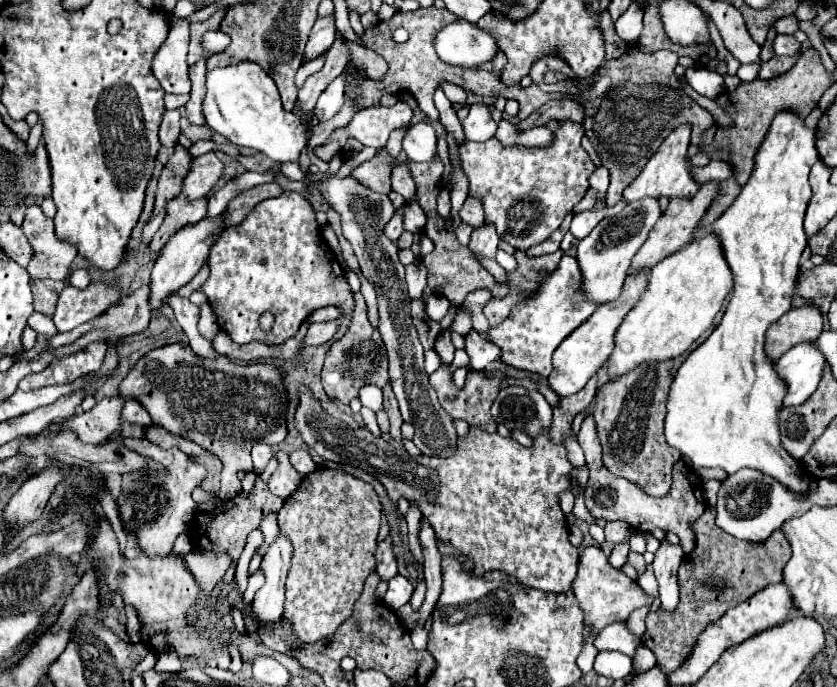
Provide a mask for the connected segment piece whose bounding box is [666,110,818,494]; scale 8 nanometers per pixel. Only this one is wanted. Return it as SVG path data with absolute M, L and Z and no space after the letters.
M778 112L754 156L754 170L750 174L750 180L746 182L738 198L716 222L702 226L696 230L696 234L692 234L692 242L704 238L704 234L716 234L720 238L726 262L732 270L734 292L722 316L722 322L714 328L710 338L700 348L690 353L678 370L670 388L666 414L666 442L682 452L690 460L692 468L722 468L728 474L734 474L740 468L756 468L798 494L808 492L814 486L814 478L804 476L800 462L790 458L788 452L780 446L778 412L786 396L786 386L774 372L774 364L764 354L764 334L770 324L774 324L782 314L790 310L792 296L796 292L796 278L800 272L798 262L802 250L806 248L802 222L806 206L812 198L808 174L816 162L818 150L814 130L804 126L804 120L796 116L796 112Z

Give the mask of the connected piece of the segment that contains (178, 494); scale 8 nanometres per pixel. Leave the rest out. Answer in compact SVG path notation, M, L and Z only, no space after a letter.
M126 438L124 446L132 452L138 452L140 456L160 464L164 468L162 472L142 468L128 474L122 474L122 490L116 498L120 520L124 530L132 530L138 536L138 548L144 556L156 558L156 556L168 556L174 540L190 528L190 522L196 514L196 502L192 500L192 490L196 486L202 486L206 480L206 468L198 462L194 462L192 456L184 454L178 448L162 450L160 446L148 442L146 438Z

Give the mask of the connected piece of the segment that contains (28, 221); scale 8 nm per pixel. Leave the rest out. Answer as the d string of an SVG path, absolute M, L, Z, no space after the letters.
M38 204L28 206L22 230L34 248L34 260L26 268L30 280L66 280L78 250L56 238L52 218L44 216Z

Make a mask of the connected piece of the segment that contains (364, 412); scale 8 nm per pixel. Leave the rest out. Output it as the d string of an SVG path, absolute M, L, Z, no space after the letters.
M361 408L360 414L362 415L365 426L368 430L374 435L380 437L382 432L377 424L376 415L375 413L370 410L369 408Z

